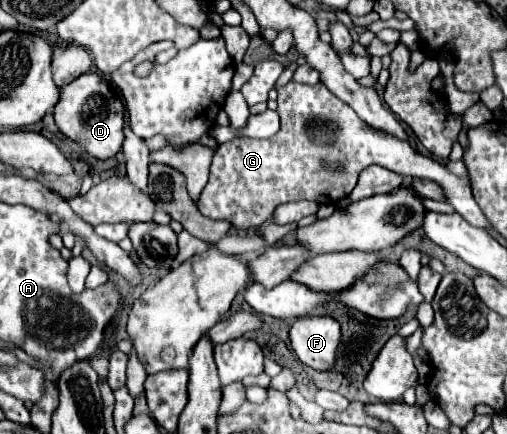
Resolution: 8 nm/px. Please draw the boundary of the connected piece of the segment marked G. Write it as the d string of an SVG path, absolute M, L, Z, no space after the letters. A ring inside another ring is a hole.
M287 82L277 88L281 116L281 130L267 138L233 138L231 142L219 144L209 182L201 194L199 210L203 216L215 220L229 220L235 228L249 230L259 228L271 212L285 202L293 200L313 200L317 204L335 204L341 198L349 196L357 184L357 176L369 164L383 164L403 176L429 178L443 186L449 204L465 216L473 226L487 228L491 226L483 216L481 208L473 200L471 184L465 178L451 174L443 164L431 160L423 154L417 154L409 142L399 140L383 130L371 128L365 124L351 106L333 96L325 84L297 84ZM337 162L339 170L329 170L323 164Z

